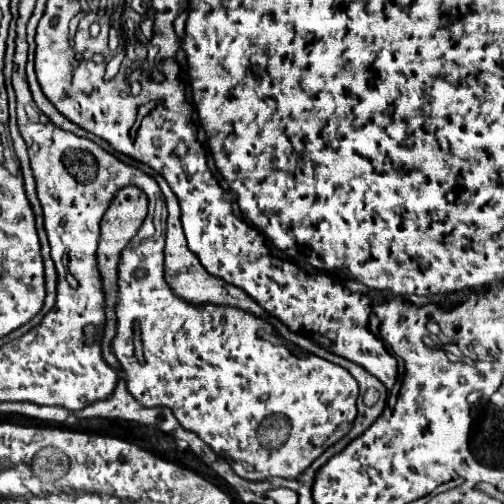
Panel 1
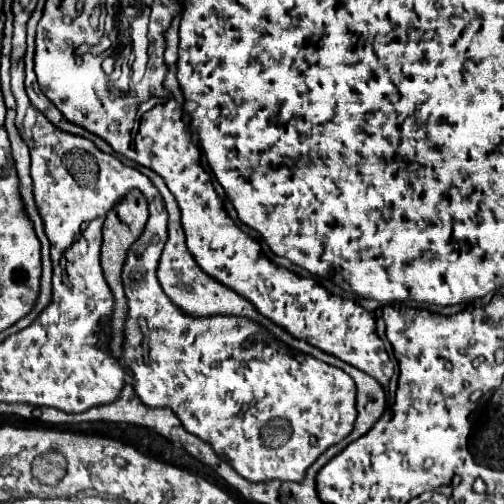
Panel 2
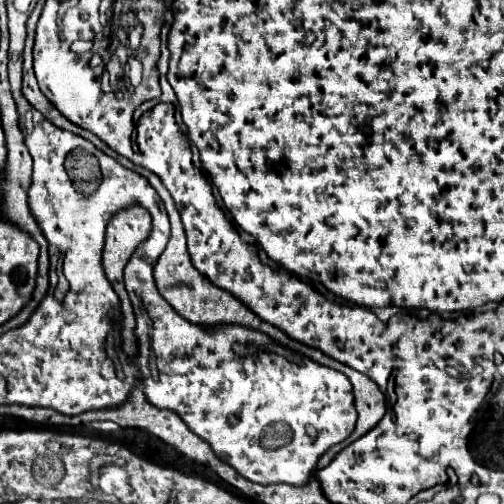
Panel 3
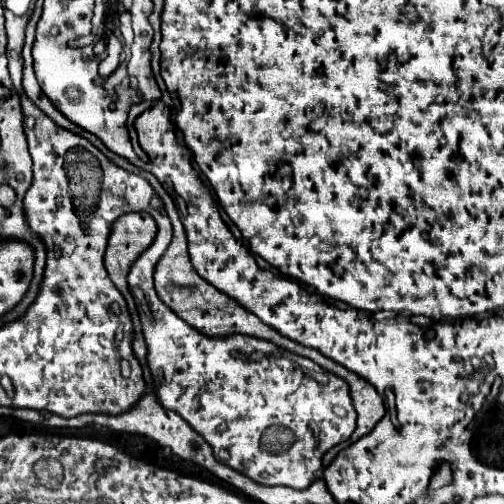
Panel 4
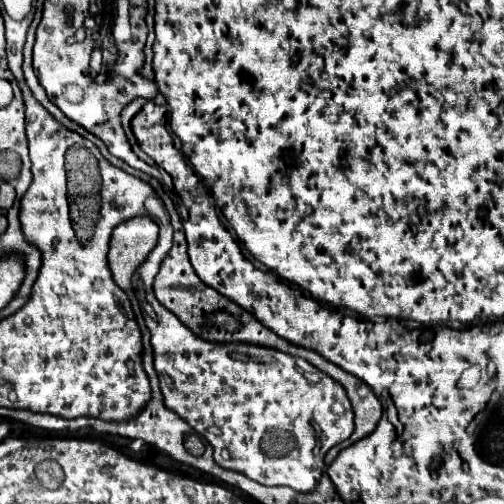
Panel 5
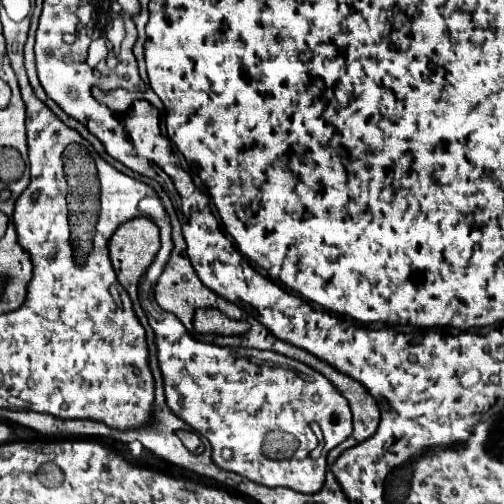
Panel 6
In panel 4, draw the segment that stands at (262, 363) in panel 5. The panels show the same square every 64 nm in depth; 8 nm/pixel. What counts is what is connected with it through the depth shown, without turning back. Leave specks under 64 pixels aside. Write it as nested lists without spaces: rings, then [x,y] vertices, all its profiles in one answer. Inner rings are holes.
[[[148,246],[130,266],[128,286],[138,306],[148,348],[146,364],[160,406],[178,412],[212,446],[214,456],[220,458],[220,462],[242,472],[250,480],[266,486],[308,488],[322,470],[322,456],[332,446],[348,440],[356,428],[356,410],[352,406],[348,384],[340,376],[320,368],[316,362],[292,354],[268,340],[246,334],[210,337],[196,332],[196,328],[190,328],[158,298],[152,280],[154,268],[144,268],[144,260],[152,260],[152,246]]]

